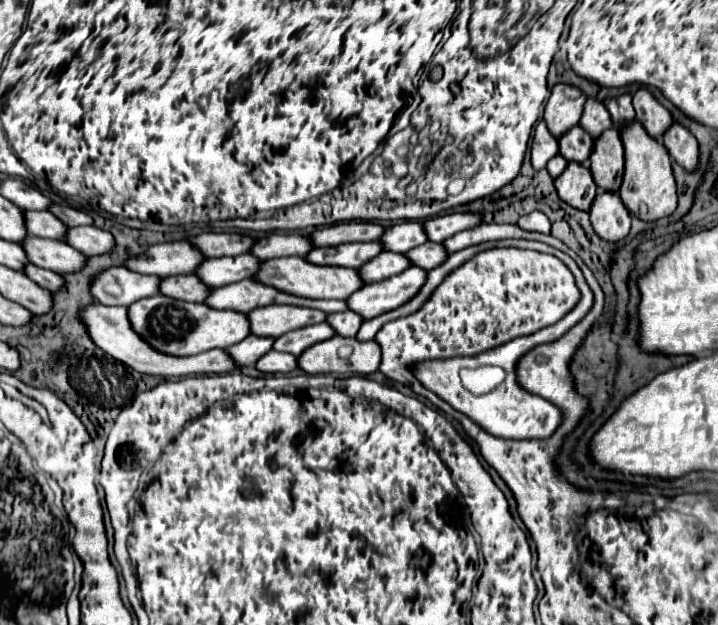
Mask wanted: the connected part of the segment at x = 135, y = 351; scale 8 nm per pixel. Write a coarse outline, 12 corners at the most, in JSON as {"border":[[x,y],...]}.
{"border":[[80,307],[98,349],[138,373],[230,373],[222,349],[172,357],[130,327],[126,307]]}

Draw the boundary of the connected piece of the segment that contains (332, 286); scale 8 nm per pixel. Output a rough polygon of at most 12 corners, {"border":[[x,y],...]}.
{"border":[[296,255],[262,261],[254,281],[308,299],[348,299],[356,269]]}

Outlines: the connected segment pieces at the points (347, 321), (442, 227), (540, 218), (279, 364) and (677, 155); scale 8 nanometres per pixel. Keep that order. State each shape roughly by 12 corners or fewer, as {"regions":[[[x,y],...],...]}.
{"regions":[[[354,311],[330,313],[326,323],[340,337],[356,337],[362,317]],[[448,213],[422,221],[428,241],[440,241],[482,221],[476,213]],[[540,211],[528,213],[516,223],[524,231],[550,233],[550,221]],[[268,351],[256,361],[262,373],[288,373],[296,367],[296,357]],[[674,121],[662,135],[670,157],[686,171],[698,167],[698,141]]]}

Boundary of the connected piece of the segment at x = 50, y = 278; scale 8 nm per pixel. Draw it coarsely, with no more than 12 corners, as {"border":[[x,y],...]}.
{"border":[[28,263],[22,271],[28,279],[48,291],[62,287],[62,277],[54,271]]}

